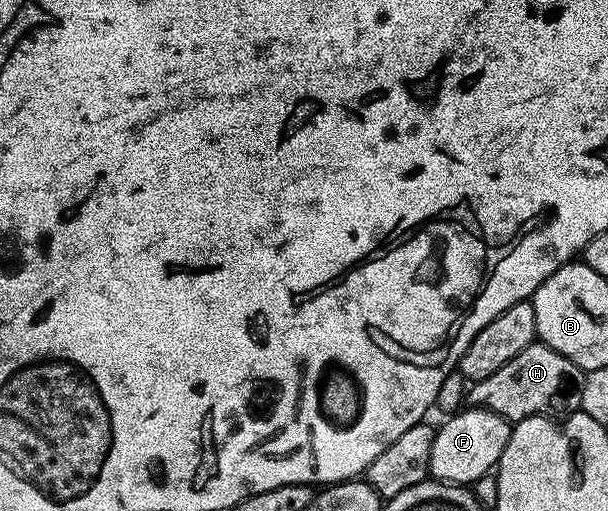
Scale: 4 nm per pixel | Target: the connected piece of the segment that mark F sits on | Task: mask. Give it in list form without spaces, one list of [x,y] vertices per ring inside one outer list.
[[[471,405],[447,416],[441,423],[444,424],[436,427],[434,445],[430,449],[428,473],[439,482],[457,485],[474,484],[478,477],[489,474],[495,468],[506,449],[506,441],[510,441],[513,428],[513,424],[498,413]]]

